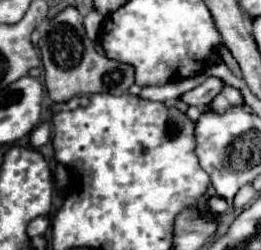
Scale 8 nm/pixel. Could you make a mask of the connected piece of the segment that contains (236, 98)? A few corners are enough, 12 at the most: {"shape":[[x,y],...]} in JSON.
{"shape":[[227,86],[217,100],[217,108],[225,104],[243,104],[243,96],[239,90]]}

